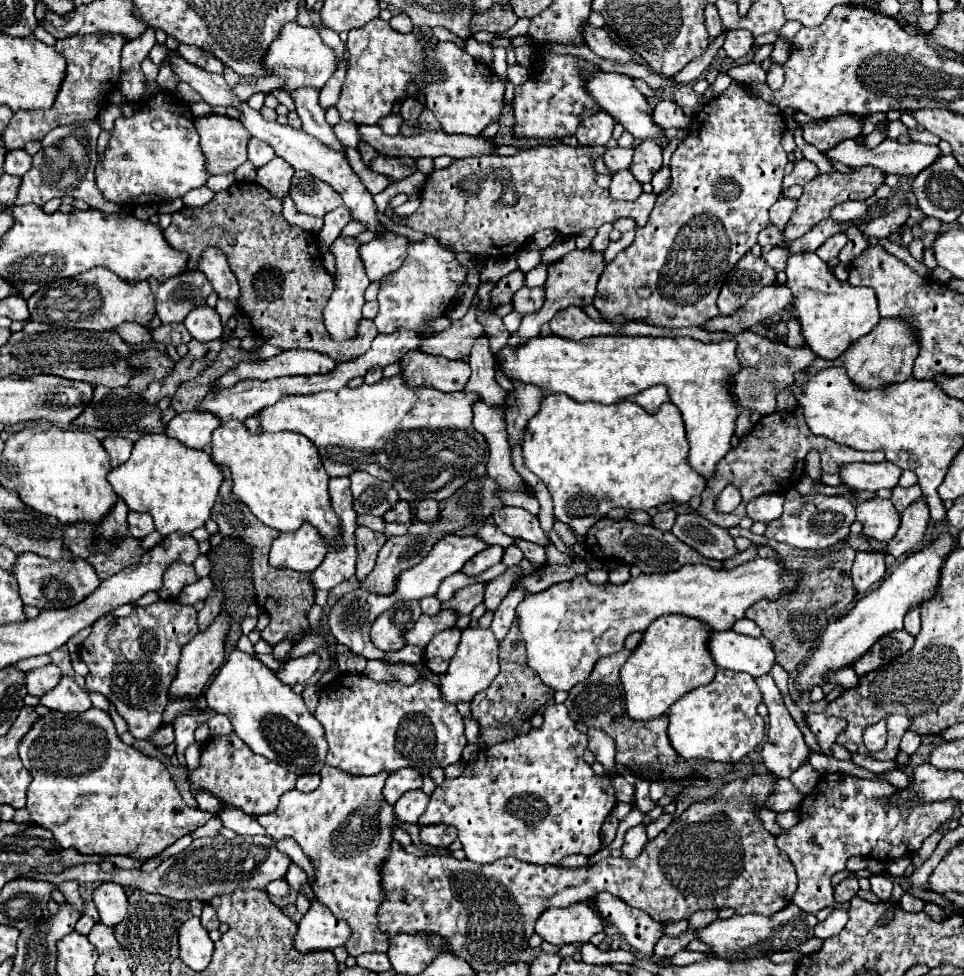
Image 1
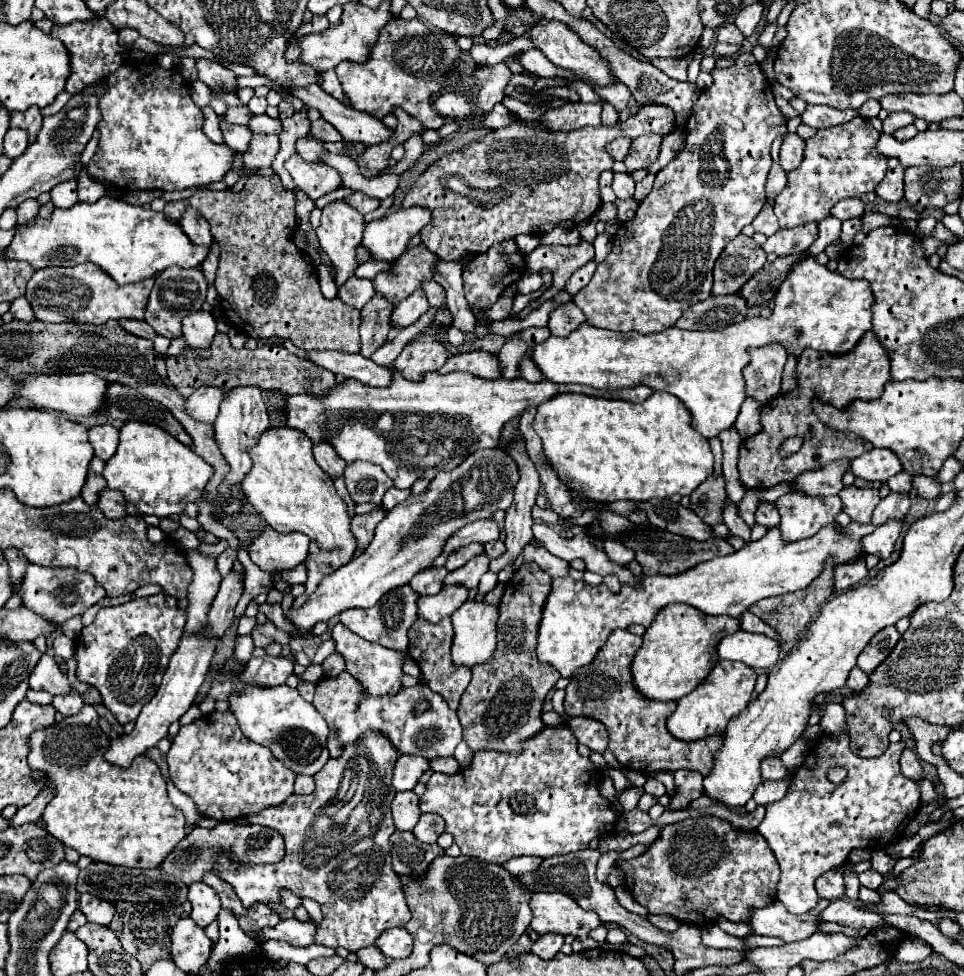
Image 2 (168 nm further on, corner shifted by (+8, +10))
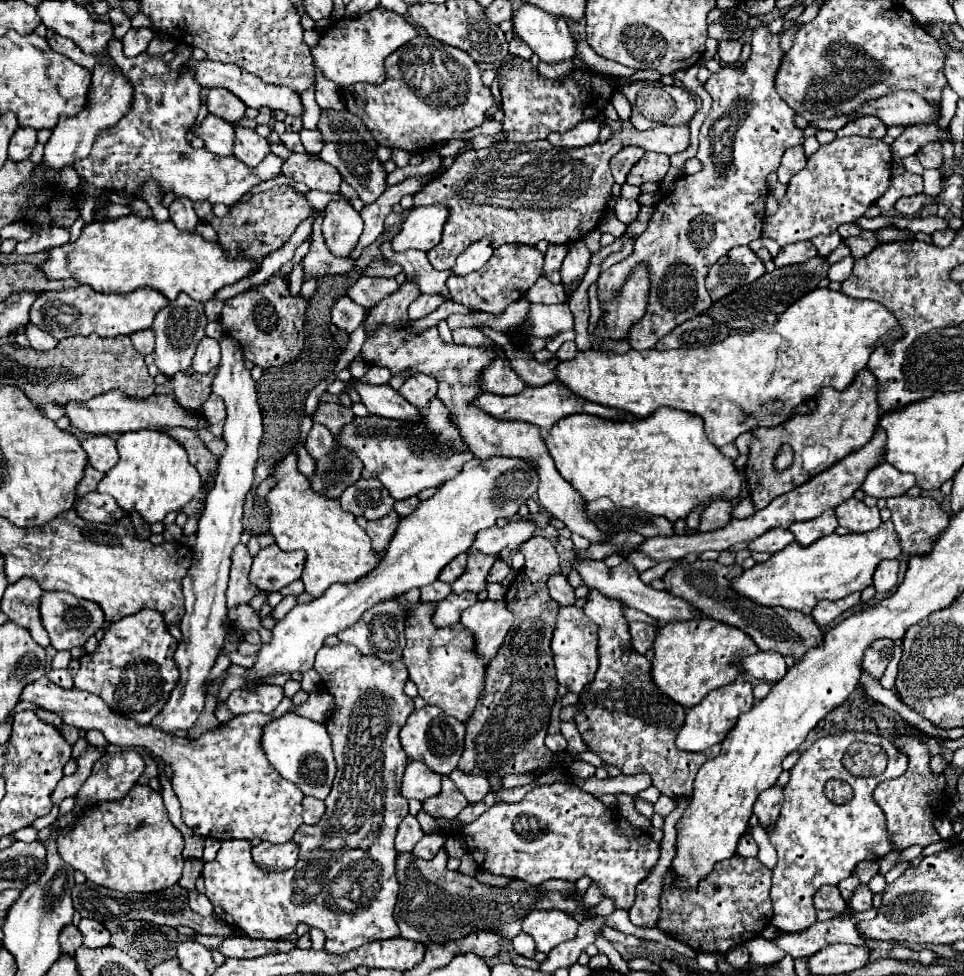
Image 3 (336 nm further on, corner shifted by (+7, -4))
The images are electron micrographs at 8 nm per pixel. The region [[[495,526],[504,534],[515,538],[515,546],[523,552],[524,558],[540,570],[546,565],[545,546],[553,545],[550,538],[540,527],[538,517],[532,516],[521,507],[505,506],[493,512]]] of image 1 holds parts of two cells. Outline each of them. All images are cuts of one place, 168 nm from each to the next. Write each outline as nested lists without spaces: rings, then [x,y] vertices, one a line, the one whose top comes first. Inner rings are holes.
[[[505,506],[494,511],[492,518],[495,526],[512,538],[527,540],[542,547],[553,545],[549,536],[542,531],[538,517],[532,516],[524,508]]]
[[[516,539],[515,546],[520,548],[524,558],[526,558],[535,569],[540,570],[545,567],[547,558],[544,547],[522,539]]]

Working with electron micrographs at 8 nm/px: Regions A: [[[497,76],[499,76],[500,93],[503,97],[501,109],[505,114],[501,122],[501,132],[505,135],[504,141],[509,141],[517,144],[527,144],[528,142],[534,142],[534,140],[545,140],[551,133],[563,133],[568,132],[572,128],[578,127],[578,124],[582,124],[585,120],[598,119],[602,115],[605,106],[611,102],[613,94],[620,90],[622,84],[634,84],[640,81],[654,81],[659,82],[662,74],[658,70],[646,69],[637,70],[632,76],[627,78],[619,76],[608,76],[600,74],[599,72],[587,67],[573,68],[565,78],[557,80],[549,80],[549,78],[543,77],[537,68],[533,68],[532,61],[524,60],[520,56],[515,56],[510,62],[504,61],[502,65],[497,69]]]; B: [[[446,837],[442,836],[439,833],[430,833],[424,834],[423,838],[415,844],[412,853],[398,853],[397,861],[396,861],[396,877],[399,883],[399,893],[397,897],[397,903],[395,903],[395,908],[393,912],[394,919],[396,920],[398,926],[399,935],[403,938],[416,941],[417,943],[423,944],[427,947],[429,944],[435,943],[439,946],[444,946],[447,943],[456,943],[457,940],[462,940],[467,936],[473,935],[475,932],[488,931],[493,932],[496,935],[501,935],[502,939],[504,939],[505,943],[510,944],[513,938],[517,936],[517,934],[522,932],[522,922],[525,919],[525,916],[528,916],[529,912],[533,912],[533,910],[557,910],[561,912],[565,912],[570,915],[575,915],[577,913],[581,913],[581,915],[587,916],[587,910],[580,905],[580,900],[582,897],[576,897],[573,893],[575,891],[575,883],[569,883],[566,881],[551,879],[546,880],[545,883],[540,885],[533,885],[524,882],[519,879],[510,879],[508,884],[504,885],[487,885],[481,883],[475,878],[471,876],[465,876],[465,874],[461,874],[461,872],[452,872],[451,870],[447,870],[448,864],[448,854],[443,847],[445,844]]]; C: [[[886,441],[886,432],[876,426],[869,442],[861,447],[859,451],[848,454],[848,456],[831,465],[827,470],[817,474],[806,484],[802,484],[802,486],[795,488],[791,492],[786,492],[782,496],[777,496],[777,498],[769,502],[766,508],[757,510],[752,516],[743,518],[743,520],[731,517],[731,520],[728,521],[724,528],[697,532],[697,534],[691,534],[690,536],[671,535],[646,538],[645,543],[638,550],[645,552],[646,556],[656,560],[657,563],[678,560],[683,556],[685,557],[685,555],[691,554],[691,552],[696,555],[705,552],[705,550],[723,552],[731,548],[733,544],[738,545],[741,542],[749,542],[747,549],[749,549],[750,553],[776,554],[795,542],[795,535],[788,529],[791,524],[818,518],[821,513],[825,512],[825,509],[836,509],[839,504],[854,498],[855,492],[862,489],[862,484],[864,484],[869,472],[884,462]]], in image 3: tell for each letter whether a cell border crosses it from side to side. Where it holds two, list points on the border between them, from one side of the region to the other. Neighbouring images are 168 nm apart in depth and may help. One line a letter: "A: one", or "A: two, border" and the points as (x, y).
A: one
B: two, border (442, 846), (430, 859), (422, 859), (411, 855)
C: two, border (787, 529), (779, 526), (771, 527), (749, 542)

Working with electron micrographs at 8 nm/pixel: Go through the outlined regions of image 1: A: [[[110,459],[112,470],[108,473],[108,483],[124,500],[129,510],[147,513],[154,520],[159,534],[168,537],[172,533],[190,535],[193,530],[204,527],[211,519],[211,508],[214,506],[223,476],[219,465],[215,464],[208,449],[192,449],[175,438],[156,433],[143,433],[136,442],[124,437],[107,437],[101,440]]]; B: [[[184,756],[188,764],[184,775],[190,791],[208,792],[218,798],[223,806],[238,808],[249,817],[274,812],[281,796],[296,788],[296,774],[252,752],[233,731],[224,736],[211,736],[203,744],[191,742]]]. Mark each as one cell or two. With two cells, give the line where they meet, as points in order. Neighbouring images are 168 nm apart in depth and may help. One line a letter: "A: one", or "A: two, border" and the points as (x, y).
A: two, border (133, 443), (127, 459), (112, 469)
B: two, border (200, 744), (198, 764), (192, 768), (188, 767)

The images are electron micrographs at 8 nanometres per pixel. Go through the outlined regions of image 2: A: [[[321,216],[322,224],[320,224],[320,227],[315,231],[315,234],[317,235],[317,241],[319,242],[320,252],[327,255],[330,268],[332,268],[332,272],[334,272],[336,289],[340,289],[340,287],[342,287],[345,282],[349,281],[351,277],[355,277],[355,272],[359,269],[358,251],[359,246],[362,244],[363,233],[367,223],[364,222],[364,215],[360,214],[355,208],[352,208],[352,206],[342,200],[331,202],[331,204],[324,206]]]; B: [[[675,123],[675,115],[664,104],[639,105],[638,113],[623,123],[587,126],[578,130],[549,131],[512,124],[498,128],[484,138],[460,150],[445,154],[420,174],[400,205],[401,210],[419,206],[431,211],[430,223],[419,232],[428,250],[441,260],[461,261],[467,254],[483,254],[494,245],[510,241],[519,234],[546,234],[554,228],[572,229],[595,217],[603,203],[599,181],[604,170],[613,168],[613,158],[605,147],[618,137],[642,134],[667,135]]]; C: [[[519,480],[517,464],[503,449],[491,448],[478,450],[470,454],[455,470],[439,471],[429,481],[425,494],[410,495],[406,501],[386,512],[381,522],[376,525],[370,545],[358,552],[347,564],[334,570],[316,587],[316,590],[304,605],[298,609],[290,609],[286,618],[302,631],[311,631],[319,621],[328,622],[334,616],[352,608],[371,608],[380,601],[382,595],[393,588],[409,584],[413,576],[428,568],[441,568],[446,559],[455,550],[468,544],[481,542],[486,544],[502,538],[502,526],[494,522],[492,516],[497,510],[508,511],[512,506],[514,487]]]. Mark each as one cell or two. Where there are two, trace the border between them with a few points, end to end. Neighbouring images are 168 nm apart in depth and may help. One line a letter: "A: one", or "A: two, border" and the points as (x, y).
A: one
B: one
C: two, border (491, 519), (475, 519), (460, 527), (442, 544), (439, 553), (431, 562), (431, 566)

